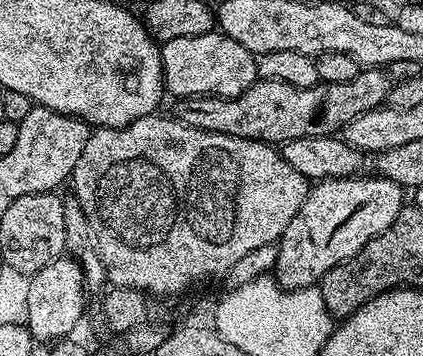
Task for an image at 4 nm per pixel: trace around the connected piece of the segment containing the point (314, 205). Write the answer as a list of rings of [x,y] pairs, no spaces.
[[[358,175],[316,182],[295,219],[287,223],[277,246],[275,278],[285,291],[314,288],[339,263],[351,259],[371,239],[375,239],[399,215],[407,197],[389,177]]]

